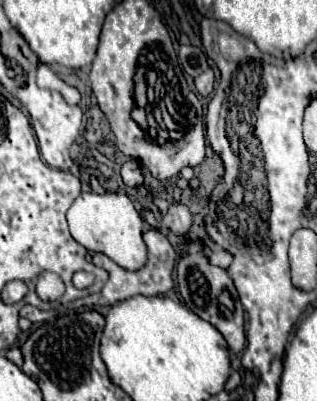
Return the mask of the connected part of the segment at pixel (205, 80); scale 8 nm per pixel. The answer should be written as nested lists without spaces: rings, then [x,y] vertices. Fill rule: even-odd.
[[[211,67],[195,79],[195,87],[197,87],[197,91],[199,91],[203,97],[209,97],[209,95],[211,95],[213,83],[215,83],[215,73],[213,73]]]

